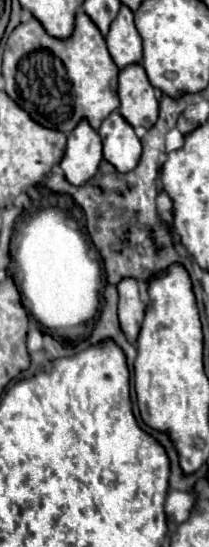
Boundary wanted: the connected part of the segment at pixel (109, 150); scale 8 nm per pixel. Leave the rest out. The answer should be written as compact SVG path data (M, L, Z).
M118 111L110 113L102 123L102 145L104 159L114 165L118 173L132 171L138 165L142 153L140 139Z

